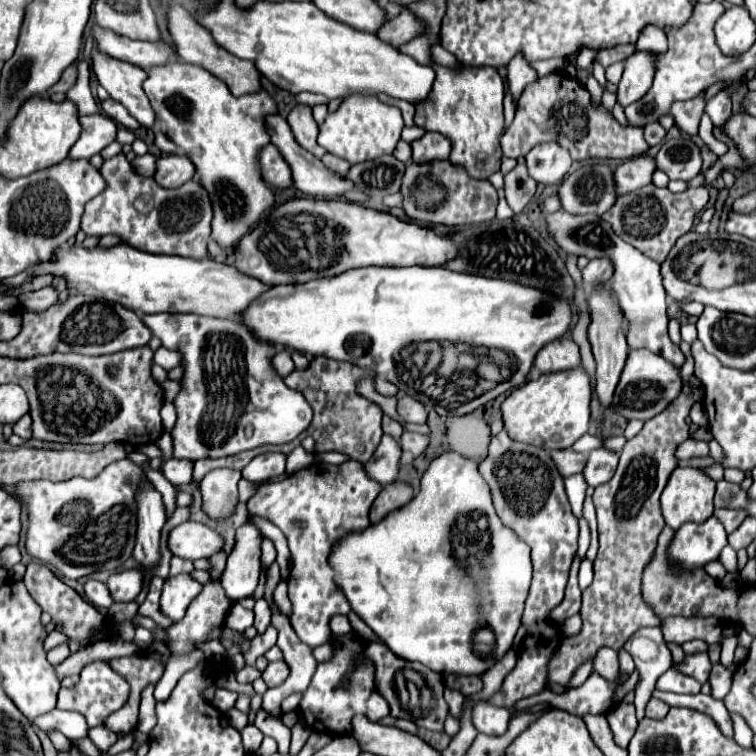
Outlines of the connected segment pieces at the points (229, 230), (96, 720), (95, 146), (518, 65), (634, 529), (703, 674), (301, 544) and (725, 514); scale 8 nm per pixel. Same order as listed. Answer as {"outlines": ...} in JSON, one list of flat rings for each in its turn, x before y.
{"outlines":[[[186,62,152,68,142,88,150,98,156,120,160,118,160,130,184,150,200,172,200,182,208,190,214,206,212,238,222,248,232,250,274,204,274,194,262,182,258,166,260,148,268,144,264,116,276,114,274,100,266,90,232,96,222,80]],[[94,660,82,668,80,682,76,686,62,688,58,692,56,708,74,710,74,712,84,714,88,724,94,728,94,726,102,726,112,712,120,710,126,704,128,696,130,696,130,684,110,668,110,660]],[[104,114,80,116,82,134,70,148,70,158,92,158,112,140,116,140,116,122]],[[516,54,510,64,508,64,508,82,510,82,510,94,512,94,512,100,517,105,518,98,522,94,522,90,526,88,526,84,534,82,538,76,536,72,528,66,524,54]],[[690,376,692,396,680,394,668,410,656,418,644,422,644,428,636,438,624,444,620,454,620,464,614,478,594,490,594,506,598,516,598,556,594,560,594,582,582,592,582,630,576,636,560,640,552,662,548,662,548,686,564,686,574,670,586,660,596,656,598,648,610,646,620,650,624,642,644,626,660,626,660,618,642,596,642,572,654,558,656,540,664,528,664,518,660,512,660,494,668,482,668,476,676,468,674,450,684,442,688,434,688,412,694,402,700,400,698,392,700,380]],[[698,652,698,654,686,654,682,664,672,664,674,668,678,668,682,674,696,678,700,684,704,684,710,676,710,658,708,652]],[[356,460,340,466,314,462,312,466,294,472,278,482,262,484,248,500,248,512,268,518,282,528,292,554,292,572,288,578,288,598,292,612,288,616,298,638,308,646,320,646,330,640,330,616,348,614,348,600,330,582,328,558,336,542,350,532,362,532,370,520,368,512,376,500,380,486,364,474,363,465]],[[716,508,716,510,714,510,714,516,724,524,726,532,732,534,732,532,744,522,746,510,720,510,720,508]]]}

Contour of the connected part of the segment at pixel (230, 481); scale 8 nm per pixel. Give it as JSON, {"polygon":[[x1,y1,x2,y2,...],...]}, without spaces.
{"polygon":[[220,468,212,470,200,482,200,492,204,498,204,510,210,518,230,518,238,502,238,480,242,478,240,470]]}

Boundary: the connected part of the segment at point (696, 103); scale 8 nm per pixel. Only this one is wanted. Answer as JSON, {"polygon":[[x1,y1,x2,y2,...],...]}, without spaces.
{"polygon":[[706,92,698,94,692,100,676,102,672,106,672,116,678,124,682,124,684,132,698,134,698,124,700,124,700,118,704,114,704,106,706,106]]}

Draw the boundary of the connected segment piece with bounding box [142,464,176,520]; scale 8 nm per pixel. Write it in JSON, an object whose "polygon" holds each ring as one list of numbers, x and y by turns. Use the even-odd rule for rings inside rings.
{"polygon":[[142,464,142,468,144,468,148,480,150,480,150,482,156,486,156,490,160,492,162,502,164,502,164,506,166,506,166,520,168,520,168,518,174,514,174,510,176,510,176,488,174,488,158,470,152,470,150,464]]}

